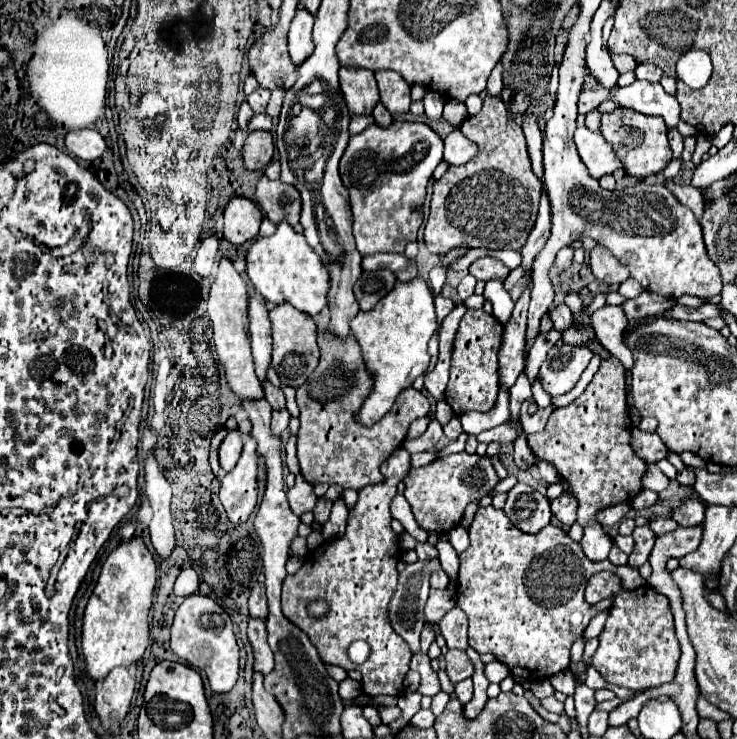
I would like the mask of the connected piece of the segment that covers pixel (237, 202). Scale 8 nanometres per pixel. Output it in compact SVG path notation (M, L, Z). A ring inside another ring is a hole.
M233 196L223 216L225 216L225 238L231 244L245 244L247 240L257 238L263 214L251 200L243 196Z

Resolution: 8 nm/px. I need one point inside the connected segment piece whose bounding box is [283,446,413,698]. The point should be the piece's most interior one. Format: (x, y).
(357, 574)

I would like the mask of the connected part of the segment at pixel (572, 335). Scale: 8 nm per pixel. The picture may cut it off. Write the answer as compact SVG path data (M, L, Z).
M571 328L571 330L565 330L565 334L563 334L563 342L575 344L575 346L581 346L583 342L593 340L593 338L595 338L595 334L593 334L593 330L589 330L589 328L581 328L581 330Z

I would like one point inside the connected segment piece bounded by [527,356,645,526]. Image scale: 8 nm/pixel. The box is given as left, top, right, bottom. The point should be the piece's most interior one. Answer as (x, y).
(588, 442)

